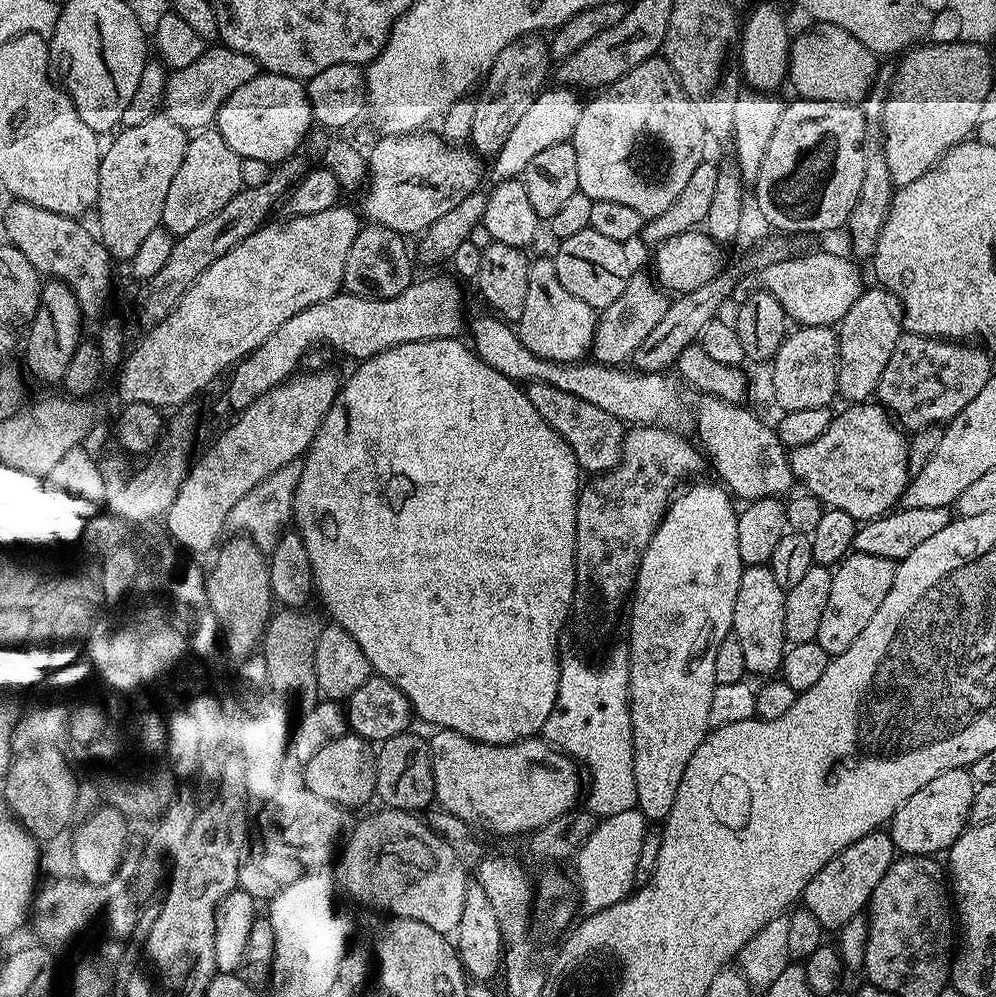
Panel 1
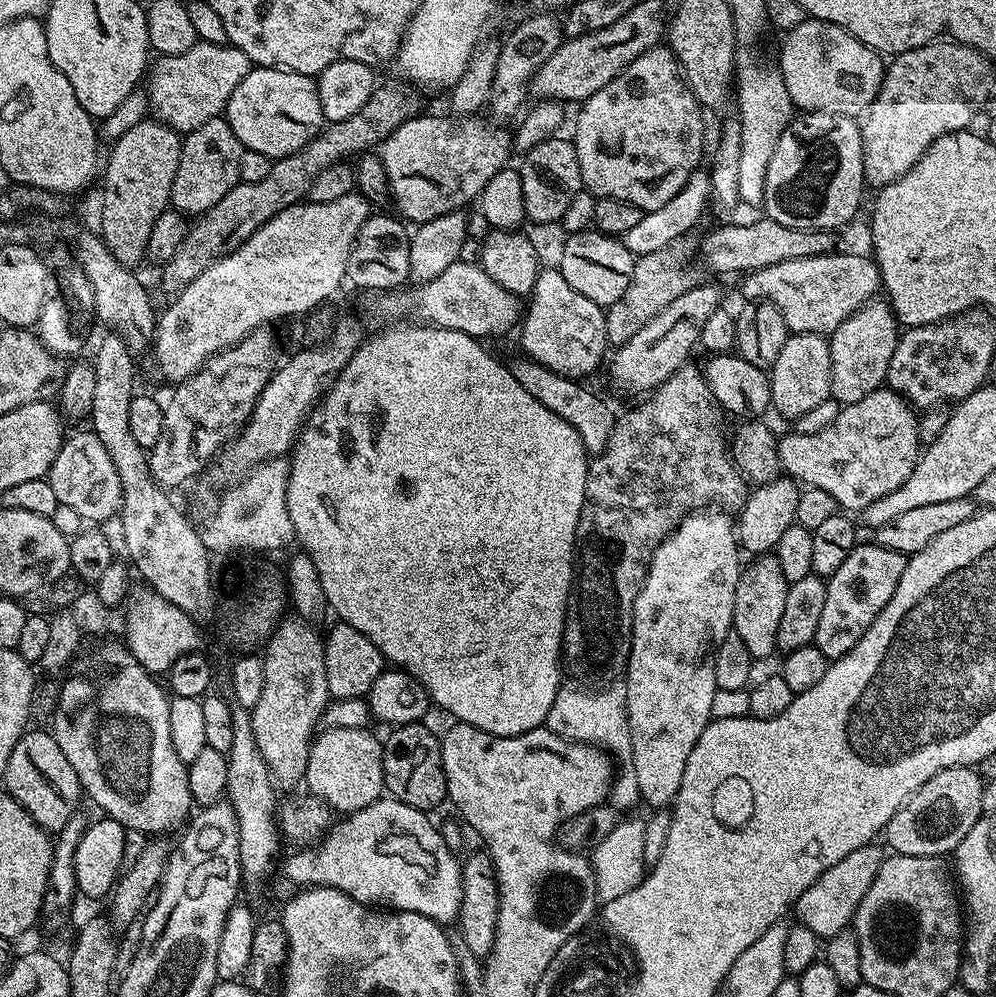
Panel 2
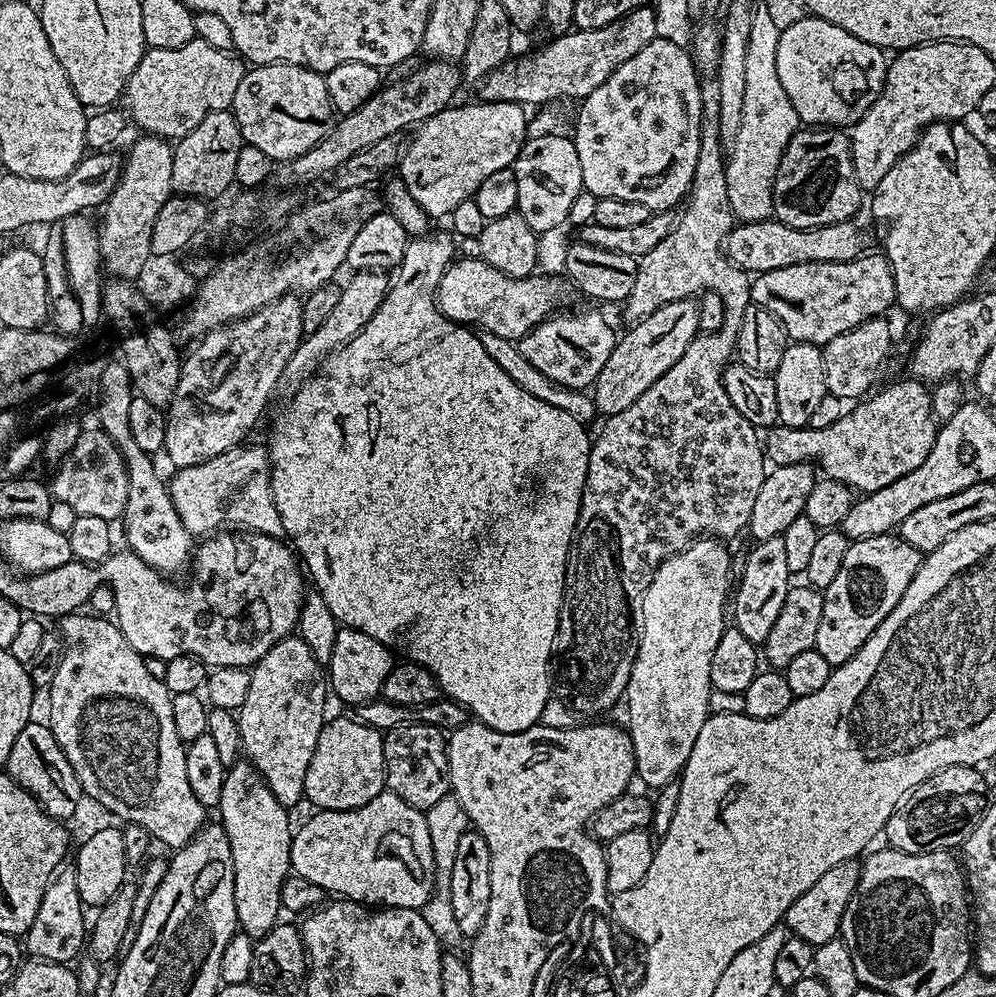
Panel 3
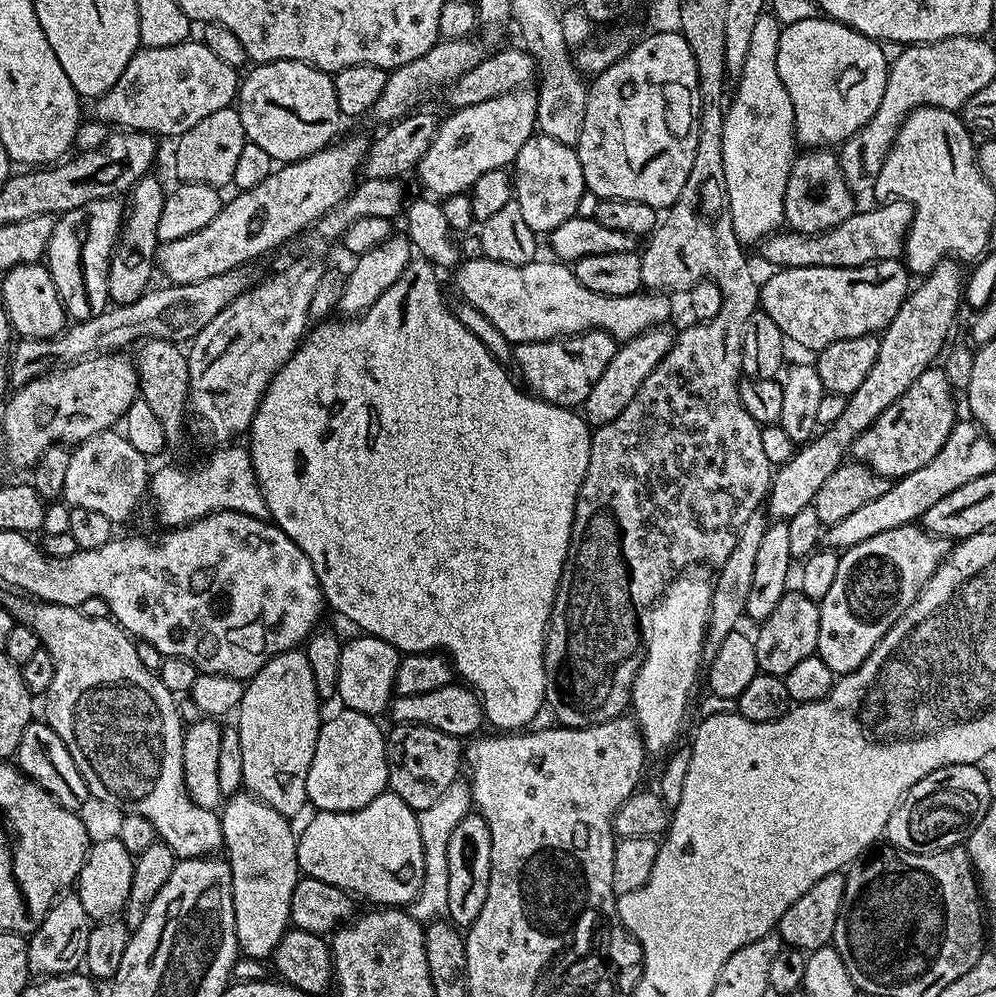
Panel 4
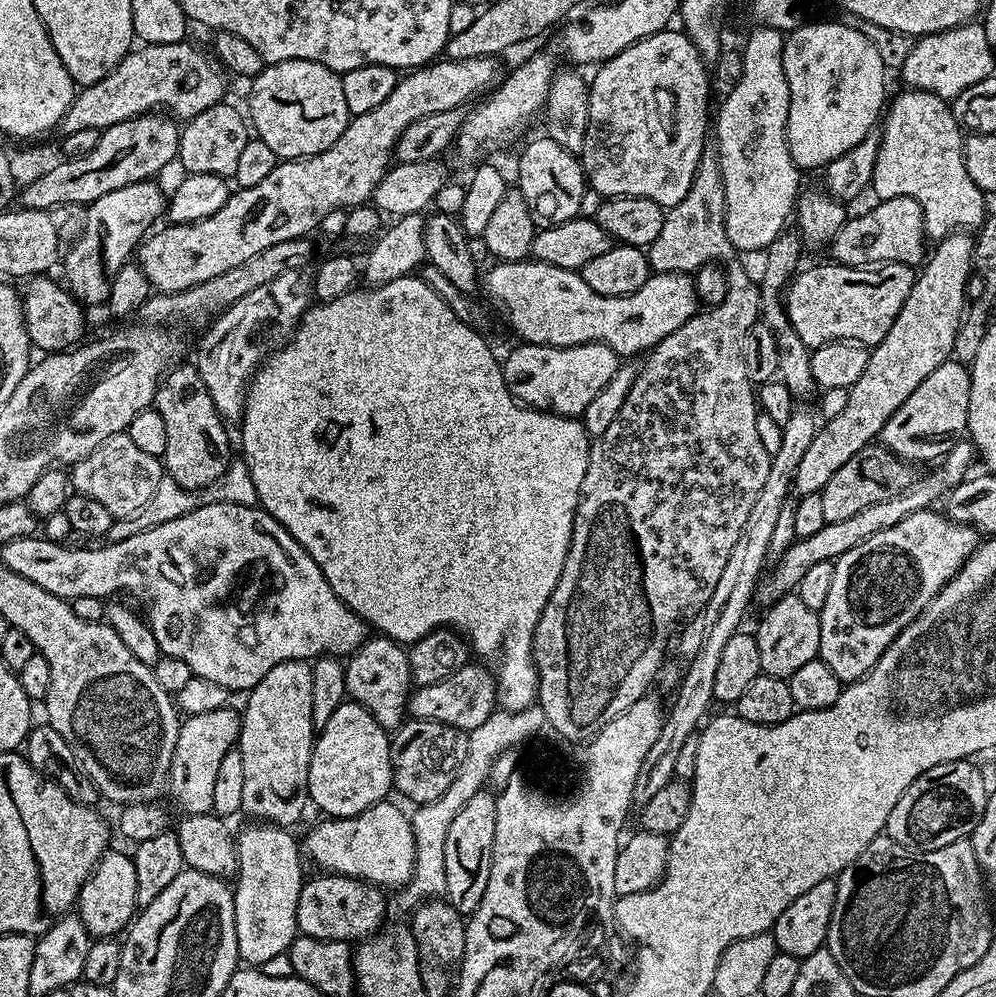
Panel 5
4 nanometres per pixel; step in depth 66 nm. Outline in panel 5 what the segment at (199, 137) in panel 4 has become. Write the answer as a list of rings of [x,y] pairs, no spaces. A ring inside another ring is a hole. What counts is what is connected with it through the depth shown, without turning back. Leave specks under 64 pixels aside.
[[[221,102],[210,106],[210,110],[202,110],[202,114],[198,114],[181,127],[178,164],[184,167],[185,173],[235,177],[238,170],[238,158],[250,139],[250,128],[246,123],[245,113],[241,109],[240,113],[234,105],[228,103]]]

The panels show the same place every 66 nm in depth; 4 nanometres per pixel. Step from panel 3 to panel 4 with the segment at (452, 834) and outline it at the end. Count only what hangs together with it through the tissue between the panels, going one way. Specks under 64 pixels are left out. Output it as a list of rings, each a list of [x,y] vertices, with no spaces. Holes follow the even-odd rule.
[[[457,778],[443,792],[434,806],[417,813],[419,833],[422,837],[424,878],[416,899],[410,905],[410,915],[421,922],[436,922],[448,911],[450,902],[450,861],[448,846],[452,832],[473,809],[472,789],[467,779]]]

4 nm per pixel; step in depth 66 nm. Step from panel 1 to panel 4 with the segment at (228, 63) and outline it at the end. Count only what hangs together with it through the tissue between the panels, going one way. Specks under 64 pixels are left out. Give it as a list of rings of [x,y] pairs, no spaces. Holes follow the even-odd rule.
[[[185,42],[165,48],[141,47],[134,58],[130,58],[126,70],[122,70],[122,78],[118,78],[118,82],[114,82],[106,94],[95,97],[95,119],[103,120],[105,124],[120,130],[151,132],[158,138],[179,138],[186,134],[186,130],[190,130],[190,126],[198,126],[202,118],[214,114],[214,110],[229,107],[238,96],[237,69],[226,66],[226,62],[221,62],[203,42],[192,43]]]

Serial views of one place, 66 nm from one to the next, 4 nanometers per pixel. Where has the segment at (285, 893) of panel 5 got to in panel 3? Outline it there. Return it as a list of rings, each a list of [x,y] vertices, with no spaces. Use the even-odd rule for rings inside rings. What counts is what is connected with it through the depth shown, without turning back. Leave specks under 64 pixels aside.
[[[239,760],[225,771],[221,797],[216,807],[220,823],[226,830],[227,841],[230,842],[231,857],[234,861],[234,906],[236,907],[236,923],[239,931],[251,938],[265,936],[281,919],[280,895],[284,881],[292,872],[292,825],[289,811],[282,807],[277,798],[265,784],[261,774],[247,760]]]

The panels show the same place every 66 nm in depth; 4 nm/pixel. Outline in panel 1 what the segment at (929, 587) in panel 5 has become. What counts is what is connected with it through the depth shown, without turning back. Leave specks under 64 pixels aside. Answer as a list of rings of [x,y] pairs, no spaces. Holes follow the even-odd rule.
[[[853,551],[835,565],[830,582],[830,599],[826,601],[826,610],[822,610],[822,623],[818,625],[815,644],[826,650],[829,658],[850,650],[850,642],[866,630],[866,622],[874,618],[874,610],[882,606],[882,598],[890,594],[894,582],[896,564],[886,558]]]

